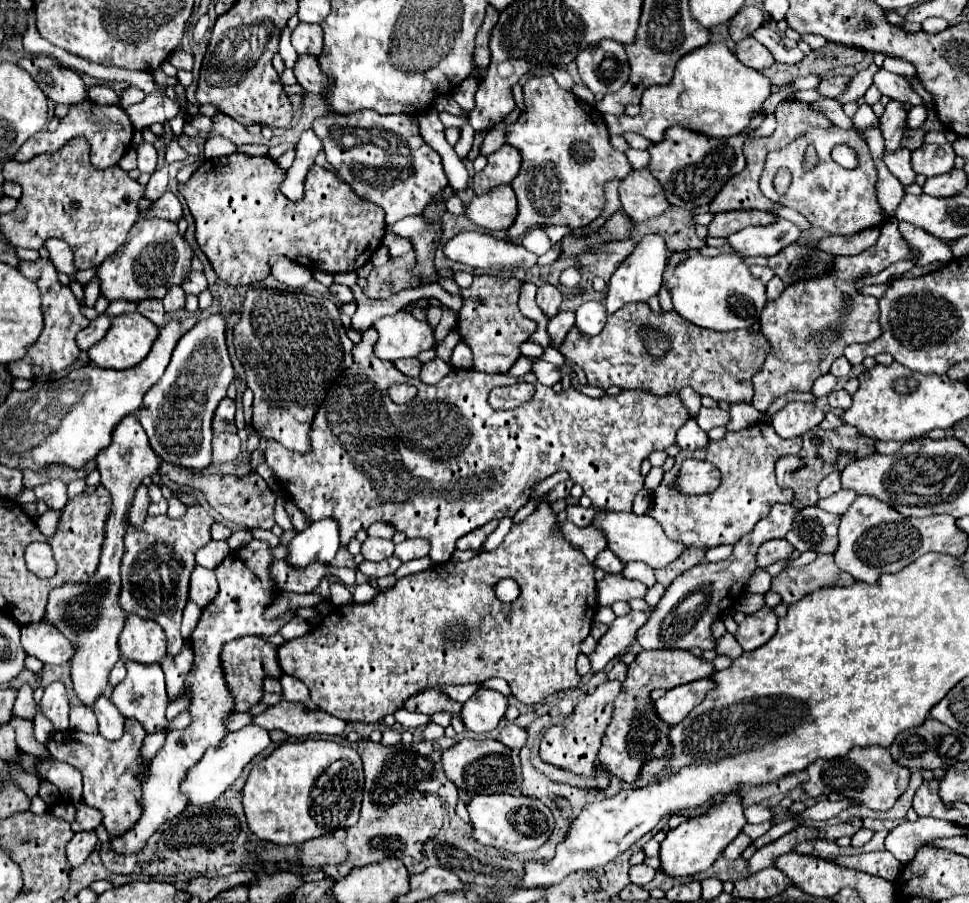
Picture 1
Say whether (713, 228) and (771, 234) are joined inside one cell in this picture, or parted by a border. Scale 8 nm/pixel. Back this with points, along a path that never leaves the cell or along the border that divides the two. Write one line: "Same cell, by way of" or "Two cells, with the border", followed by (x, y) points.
Two cells, with the border (727, 238), (736, 233), (736, 231), (740, 231), (740, 229), (745, 229), (749, 226), (766, 226), (775, 223), (779, 218)

